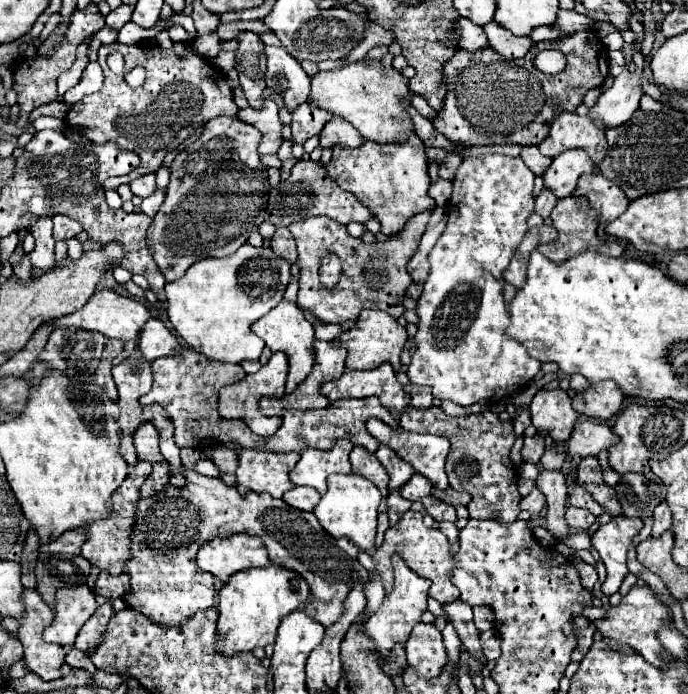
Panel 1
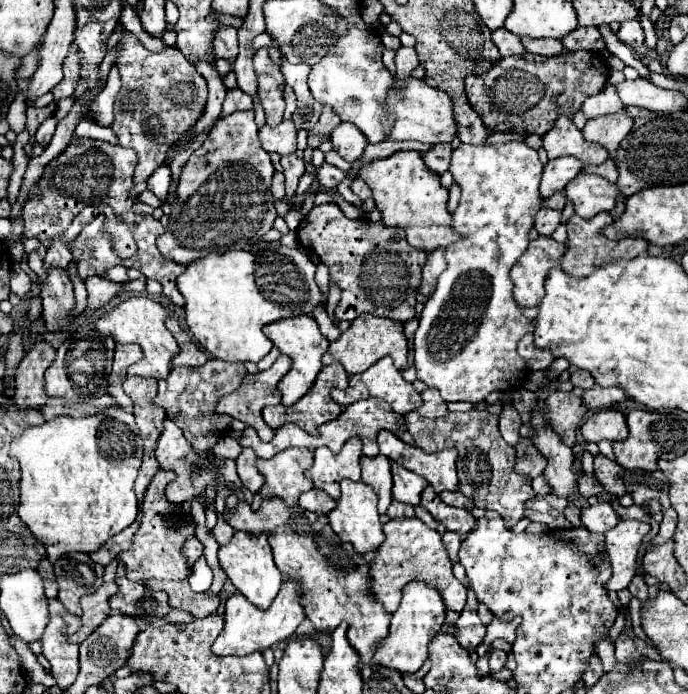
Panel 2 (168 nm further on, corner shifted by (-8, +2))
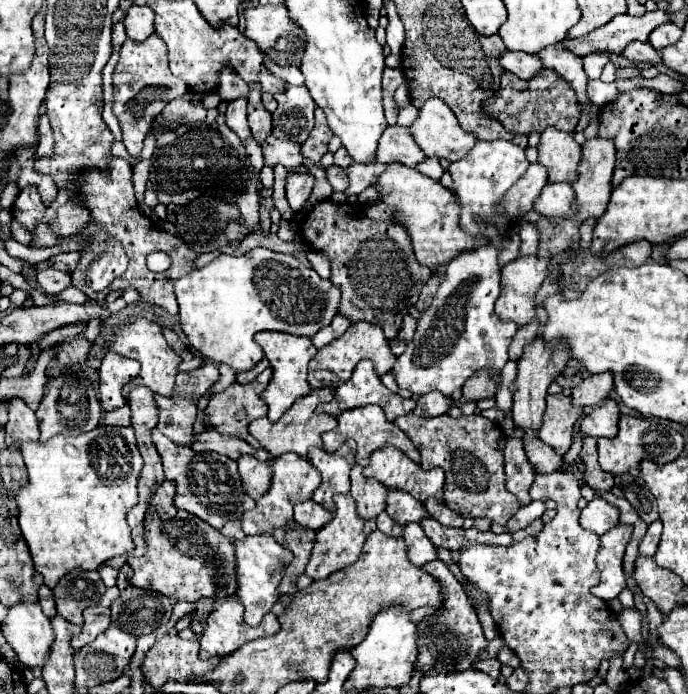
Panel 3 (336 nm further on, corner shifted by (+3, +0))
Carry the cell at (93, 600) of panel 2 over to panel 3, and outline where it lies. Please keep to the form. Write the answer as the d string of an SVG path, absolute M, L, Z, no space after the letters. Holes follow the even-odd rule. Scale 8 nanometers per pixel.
M118 587L106 589L104 597L102 597L96 605L92 605L92 607L88 607L88 609L84 611L82 633L72 639L72 647L74 647L76 651L82 649L84 645L92 643L100 633L104 633L104 631L108 629L108 625L110 625L110 605L112 605L112 601L114 601L118 595L120 595L120 589L118 589Z

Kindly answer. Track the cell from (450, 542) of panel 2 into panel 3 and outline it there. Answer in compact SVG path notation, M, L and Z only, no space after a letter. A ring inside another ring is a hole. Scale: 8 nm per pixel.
M430 561L422 567L426 573L432 573L444 585L444 609L436 613L434 619L424 619L418 623L418 659L414 665L414 671L422 673L438 673L438 671L464 671L472 669L478 661L478 655L488 647L488 639L482 633L480 621L468 603L468 597L460 585L460 581L450 573L450 569L440 561ZM428 625L428 635L426 635Z

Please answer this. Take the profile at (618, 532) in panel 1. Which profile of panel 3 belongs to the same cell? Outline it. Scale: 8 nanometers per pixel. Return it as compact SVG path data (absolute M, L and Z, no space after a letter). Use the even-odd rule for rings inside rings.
M618 523L600 537L600 549L596 555L596 565L600 571L600 585L592 589L592 595L612 601L626 587L626 577L622 571L624 549L632 537L632 525Z

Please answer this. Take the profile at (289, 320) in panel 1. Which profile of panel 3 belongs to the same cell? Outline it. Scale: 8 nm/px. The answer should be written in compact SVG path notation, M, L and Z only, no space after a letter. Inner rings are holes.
M262 331L262 333L256 333L254 339L264 349L266 359L270 361L270 367L274 371L268 387L262 393L262 399L268 405L268 419L276 423L284 415L284 411L294 405L296 399L306 397L312 391L306 381L306 375L308 375L308 363L316 355L316 347L308 337L296 337L296 335L278 333L278 331Z

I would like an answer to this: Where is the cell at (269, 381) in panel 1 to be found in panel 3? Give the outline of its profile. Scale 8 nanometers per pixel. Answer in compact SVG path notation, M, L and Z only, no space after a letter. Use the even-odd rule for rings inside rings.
M268 367L266 371L262 371L262 373L256 377L256 381L246 383L246 385L234 383L234 385L230 385L226 391L212 395L212 399L210 399L210 403L208 403L206 411L204 411L206 417L208 417L208 425L214 427L216 431L220 431L220 435L226 435L226 437L240 437L240 439L244 439L246 443L250 443L254 449L260 449L260 443L248 433L248 425L250 425L254 419L266 417L266 413L268 413L268 407L266 407L266 403L262 401L260 393L266 389L266 385L270 383L270 379L272 379L272 369ZM240 409L246 411L246 419L242 419L242 421L236 419L236 411L240 411Z

